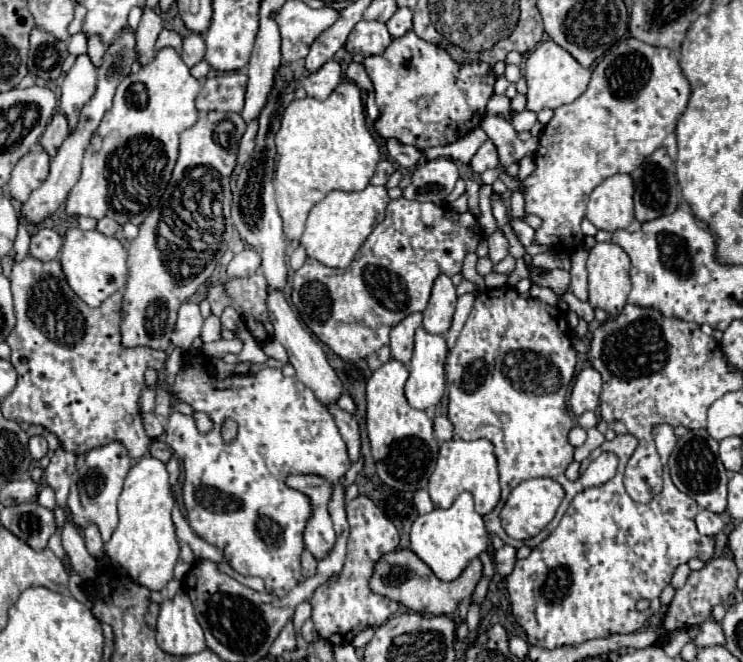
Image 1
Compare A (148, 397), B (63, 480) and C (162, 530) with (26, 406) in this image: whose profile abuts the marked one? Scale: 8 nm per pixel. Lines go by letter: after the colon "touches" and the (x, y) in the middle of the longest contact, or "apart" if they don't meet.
A: touches (139, 398)
B: touches (68, 450)
C: touches (141, 458)

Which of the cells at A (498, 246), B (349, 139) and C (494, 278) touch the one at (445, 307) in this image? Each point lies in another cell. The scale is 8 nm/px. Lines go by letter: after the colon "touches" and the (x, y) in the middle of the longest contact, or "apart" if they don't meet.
A: apart
B: apart
C: apart

